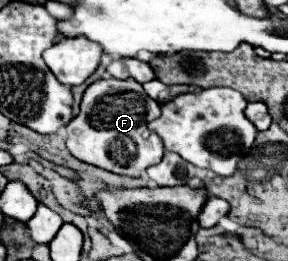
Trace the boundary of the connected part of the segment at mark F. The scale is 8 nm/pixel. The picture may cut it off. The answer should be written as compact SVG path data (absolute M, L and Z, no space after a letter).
M114 77L98 79L86 87L80 101L80 113L66 125L66 145L76 159L112 173L140 177L146 171L156 185L186 185L186 181L196 175L196 167L184 161L180 155L164 151L160 137L148 131L146 123L158 115L160 105L144 93L140 83Z

